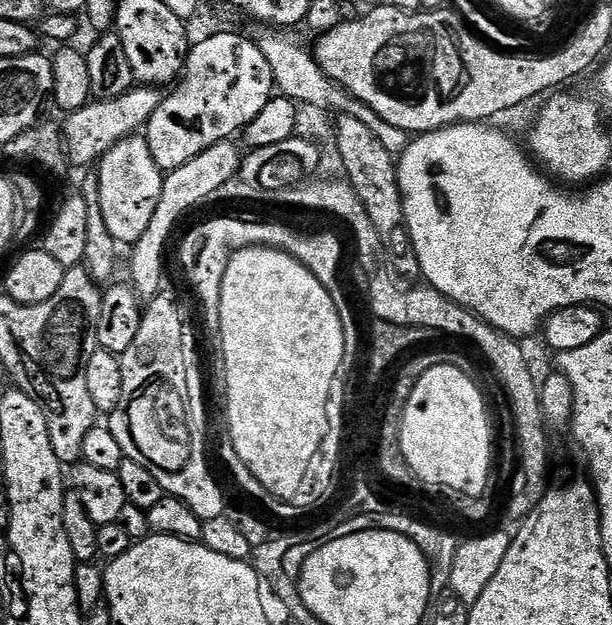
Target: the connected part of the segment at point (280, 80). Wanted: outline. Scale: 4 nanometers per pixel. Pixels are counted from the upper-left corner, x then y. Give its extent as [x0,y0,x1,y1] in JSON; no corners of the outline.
[256,32,411,156]

